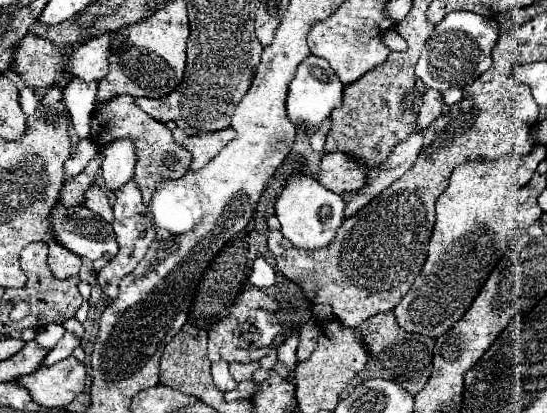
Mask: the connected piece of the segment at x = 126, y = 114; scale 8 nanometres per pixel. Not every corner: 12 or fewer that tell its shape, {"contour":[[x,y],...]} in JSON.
{"contour":[[133,96],[99,104],[97,146],[133,138],[135,182],[149,204],[161,180],[183,178],[191,154]]}

